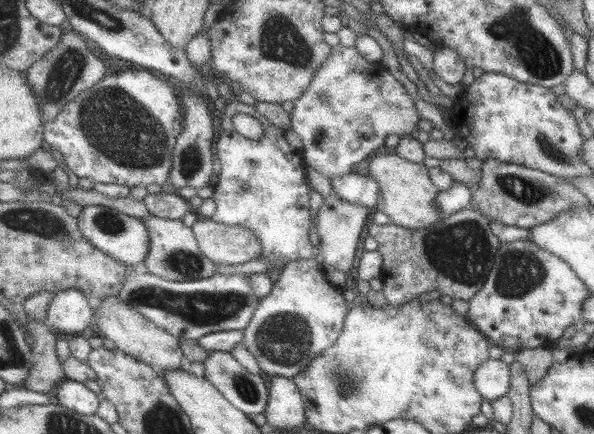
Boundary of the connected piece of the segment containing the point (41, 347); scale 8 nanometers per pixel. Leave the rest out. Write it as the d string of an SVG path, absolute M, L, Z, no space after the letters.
M42 320L28 323L28 331L34 338L35 364L22 387L40 393L55 393L58 385L67 378L63 362L56 355L56 335Z

